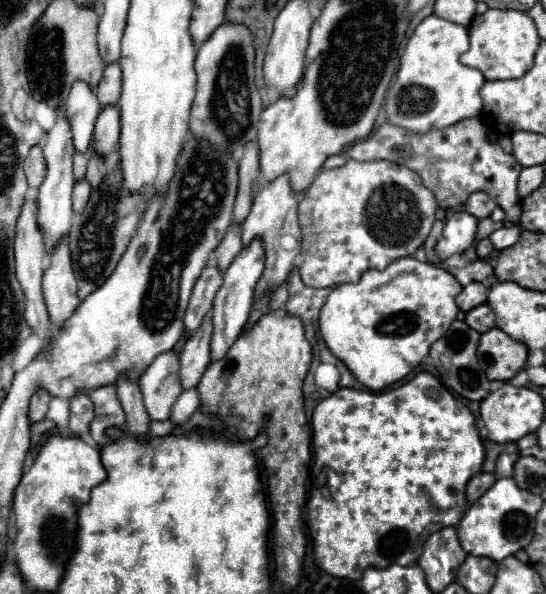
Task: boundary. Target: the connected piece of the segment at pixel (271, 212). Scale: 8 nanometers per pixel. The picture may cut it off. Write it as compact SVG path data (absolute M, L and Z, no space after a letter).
M287 173L279 175L277 179L263 183L263 187L253 199L247 219L243 221L243 245L249 245L251 239L261 237L265 243L265 255L267 255L265 273L257 285L255 299L259 299L265 293L265 289L275 289L289 277L293 269L293 259L301 251L301 229L297 221L299 199L301 199L299 193L295 193L289 185L289 175Z

